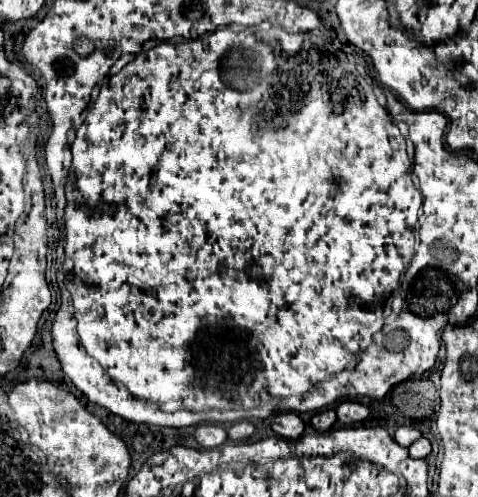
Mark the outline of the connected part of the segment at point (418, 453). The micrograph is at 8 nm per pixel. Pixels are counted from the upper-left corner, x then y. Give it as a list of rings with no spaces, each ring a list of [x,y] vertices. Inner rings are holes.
[[[425,437],[417,439],[417,441],[411,443],[411,447],[409,447],[409,455],[415,457],[415,459],[423,459],[423,457],[427,457],[429,453],[431,453],[431,443],[429,443],[429,439],[425,439]]]

